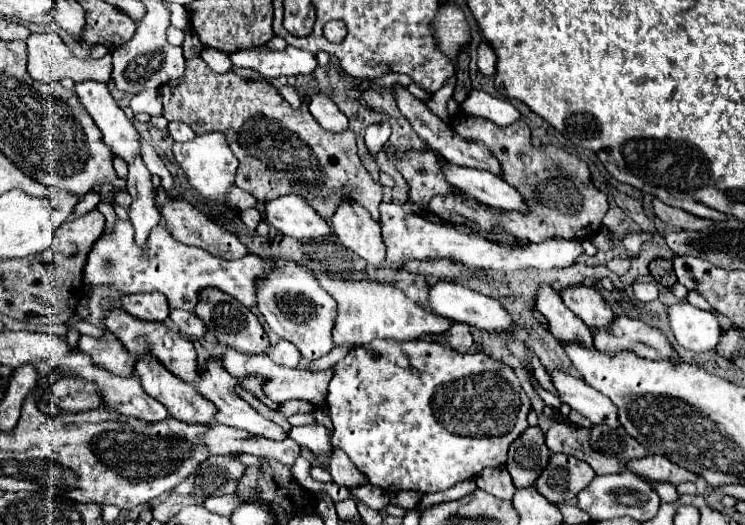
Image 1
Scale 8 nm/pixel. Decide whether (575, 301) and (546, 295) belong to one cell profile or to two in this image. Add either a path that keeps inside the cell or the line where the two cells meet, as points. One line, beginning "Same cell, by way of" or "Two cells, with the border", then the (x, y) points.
Two cells, with the border (560, 292), (560, 297), (566, 304), (566, 307), (593, 330)

